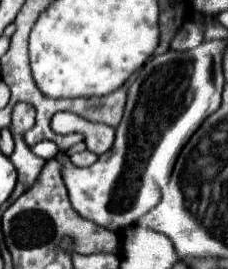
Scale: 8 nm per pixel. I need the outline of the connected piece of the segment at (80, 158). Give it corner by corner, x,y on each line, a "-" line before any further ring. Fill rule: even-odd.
82,151
82,153
74,153
70,155
70,161
76,165
76,167
90,167
98,157
92,153
92,151

